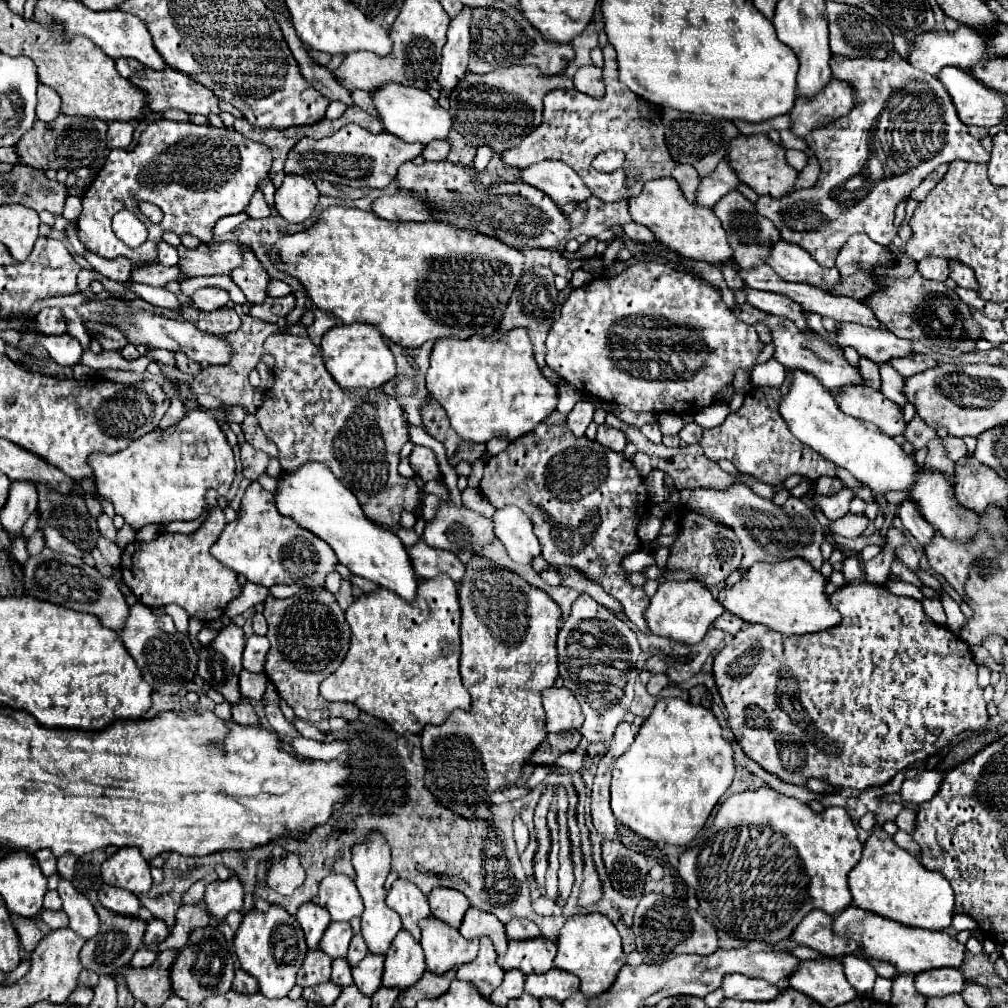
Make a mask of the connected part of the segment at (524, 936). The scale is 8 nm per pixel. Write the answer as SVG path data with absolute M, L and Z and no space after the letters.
M515 918L515 920L507 922L505 930L507 930L509 940L533 940L533 938L541 936L539 926L527 918Z

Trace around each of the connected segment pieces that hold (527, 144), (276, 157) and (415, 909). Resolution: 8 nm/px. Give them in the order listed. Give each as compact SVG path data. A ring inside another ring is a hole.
M607 44L603 48L603 76L605 76L605 96L593 98L581 94L577 90L553 90L545 96L545 112L543 122L523 138L523 142L515 148L503 152L503 162L515 168L527 168L541 160L561 160L577 170L577 174L591 188L593 196L605 202L617 202L621 198L631 198L641 192L643 184L655 178L671 176L679 182L685 198L691 204L697 204L697 188L699 176L691 166L683 166L669 156L665 146L665 128L661 122L661 108L639 98L631 90L627 90L617 80L617 60L615 50ZM605 150L621 150L627 156L625 168L615 170L611 174L597 172L591 166L591 160Z
M239 118L235 120L233 128L237 132L241 132L245 138L249 140L257 140L257 142L263 142L265 146L271 148L273 152L273 168L271 168L271 182L275 184L275 188L281 186L283 182L283 164L287 160L287 154L289 150L305 136L311 136L313 134L313 128L317 126L295 126L295 128L287 128L287 130L263 130L263 128L253 128L245 118Z
M395 880L387 894L387 906L401 916L403 928L411 932L415 940L419 940L421 938L419 920L431 916L427 896L413 882Z

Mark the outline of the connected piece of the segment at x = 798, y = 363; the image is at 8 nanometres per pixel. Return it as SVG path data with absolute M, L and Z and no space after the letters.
M769 318L767 320L771 334L773 334L773 344L775 344L775 358L791 370L803 370L811 376L815 376L823 386L827 388L845 388L845 386L865 386L865 378L861 376L859 368L851 366L843 354L843 348L839 344L831 344L823 340L815 332L803 332L795 326L795 322L787 318Z

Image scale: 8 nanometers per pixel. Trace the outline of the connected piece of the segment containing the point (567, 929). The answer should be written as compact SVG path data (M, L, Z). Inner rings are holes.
M577 914L567 918L557 938L555 966L581 980L581 992L589 998L601 996L615 982L623 966L623 946L617 928L605 914Z

